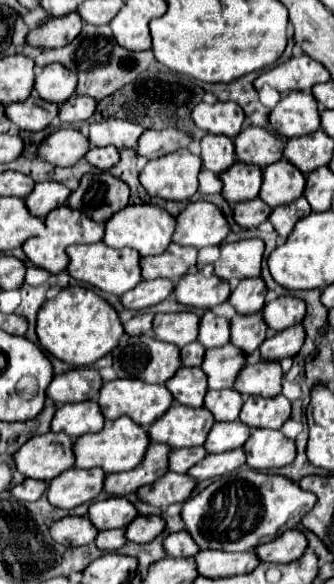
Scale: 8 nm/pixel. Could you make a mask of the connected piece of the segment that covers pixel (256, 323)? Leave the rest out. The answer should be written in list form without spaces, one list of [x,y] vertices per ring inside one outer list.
[[[236,314],[230,320],[230,344],[234,344],[244,356],[250,356],[266,340],[266,330],[268,326],[264,324],[262,314]]]

